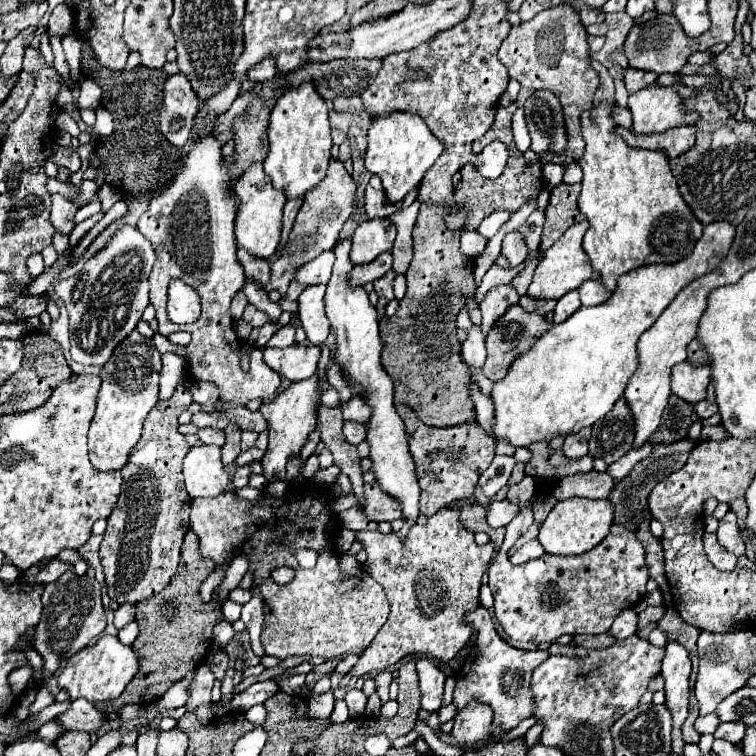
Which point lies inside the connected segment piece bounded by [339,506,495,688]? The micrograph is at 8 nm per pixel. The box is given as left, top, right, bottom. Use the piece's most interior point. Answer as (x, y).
(431, 578)

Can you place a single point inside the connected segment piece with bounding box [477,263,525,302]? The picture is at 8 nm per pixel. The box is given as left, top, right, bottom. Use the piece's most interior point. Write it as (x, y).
(496, 275)

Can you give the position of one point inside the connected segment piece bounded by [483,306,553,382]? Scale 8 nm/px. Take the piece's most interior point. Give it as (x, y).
(515, 334)

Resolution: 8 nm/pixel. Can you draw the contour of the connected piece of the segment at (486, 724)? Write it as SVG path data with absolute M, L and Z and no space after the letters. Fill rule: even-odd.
M473 700L463 710L457 712L451 736L459 742L467 742L469 746L465 746L465 750L483 748L483 746L475 746L473 742L477 742L479 738L489 738L491 720L493 720L491 708L483 702Z

